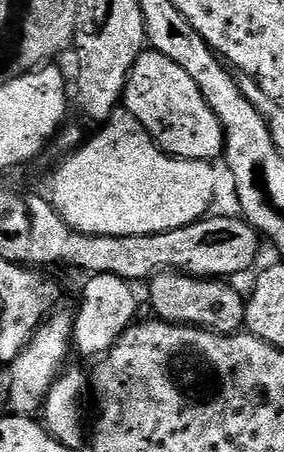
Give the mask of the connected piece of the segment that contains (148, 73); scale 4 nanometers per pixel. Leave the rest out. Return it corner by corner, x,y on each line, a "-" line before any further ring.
147,50
136,58
126,83
124,107
148,130
154,143
169,156
180,160
204,160
214,162
223,155
222,127
214,111
204,102
200,86
188,78
188,70
180,70
172,58

